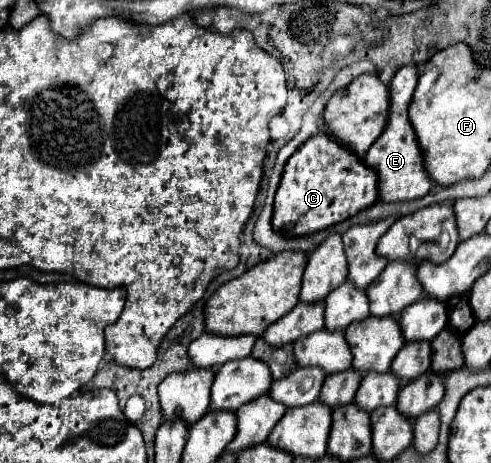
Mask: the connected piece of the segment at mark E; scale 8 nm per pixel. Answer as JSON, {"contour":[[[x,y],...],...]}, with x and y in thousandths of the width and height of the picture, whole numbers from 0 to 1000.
{"contour":[[[845,140],[817,145],[804,158],[804,166],[792,184],[792,257],[788,257],[788,270],[780,279],[780,292],[768,296],[768,305],[752,317],[752,326],[739,343],[739,352],[768,374],[768,413],[772,413],[776,438],[841,434],[841,430],[870,421],[870,413],[882,404],[882,395],[874,395],[878,387],[870,382],[870,374],[857,361],[857,326],[853,326],[853,313],[845,300],[845,283],[841,283],[833,253],[829,253],[829,231],[837,222],[845,184],[849,184],[849,145]]]}

